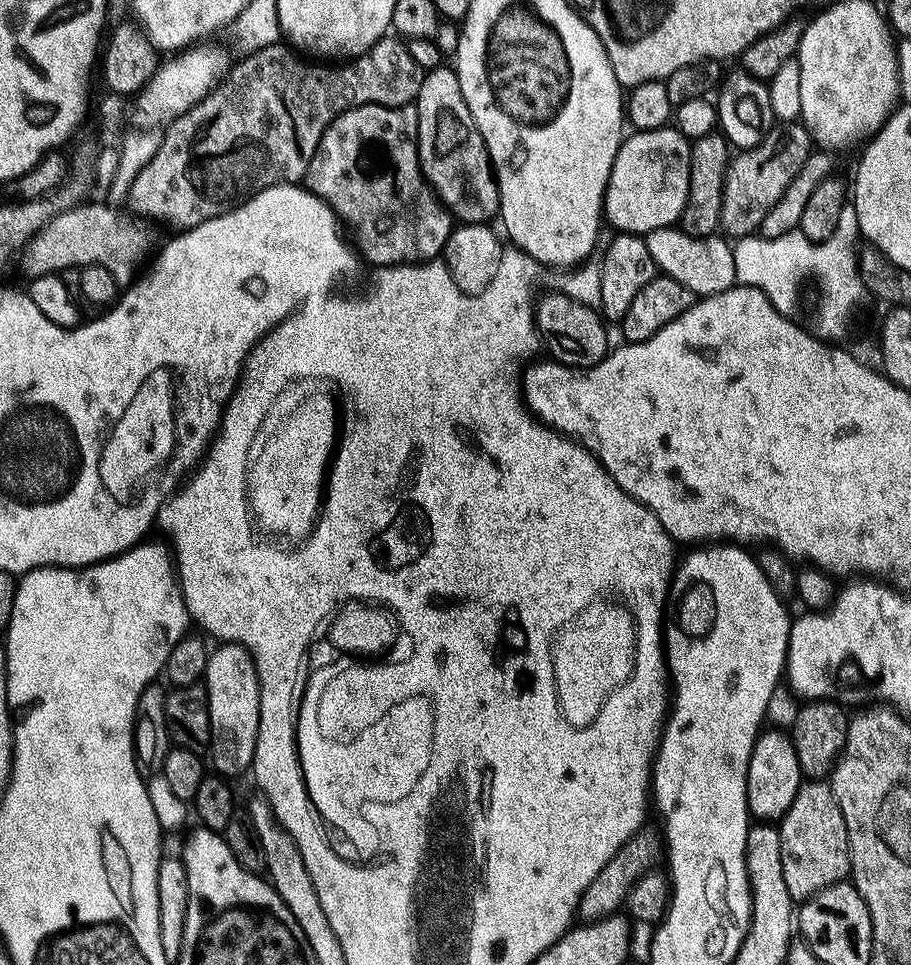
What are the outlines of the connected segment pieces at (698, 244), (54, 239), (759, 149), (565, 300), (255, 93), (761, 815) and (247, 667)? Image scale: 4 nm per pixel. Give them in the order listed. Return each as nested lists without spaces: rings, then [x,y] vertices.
[[[673,226],[647,233],[644,241],[646,247],[650,249],[650,255],[654,257],[657,269],[663,275],[682,282],[682,286],[687,286],[697,298],[722,294],[737,287],[733,245],[723,235],[691,236],[683,232],[680,227]]]
[[[81,202],[57,211],[51,222],[33,240],[28,241],[18,260],[24,263],[24,272],[28,278],[52,273],[64,274],[67,268],[79,270],[93,264],[110,270],[117,286],[128,286],[137,279],[141,271],[140,263],[149,259],[152,232],[147,227],[151,228],[143,219],[119,207],[112,207],[108,203]]]
[[[780,122],[775,126],[777,128],[770,129],[765,136],[763,133],[753,148],[737,151],[729,159],[722,190],[720,219],[720,228],[729,237],[750,236],[759,229],[770,206],[774,206],[774,202],[782,198],[786,186],[794,182],[794,174],[802,170],[802,162],[806,162],[806,158],[814,150],[814,141],[803,123]]]
[[[549,290],[535,301],[536,331],[540,333],[547,355],[568,368],[593,368],[608,357],[608,328],[603,315],[591,303],[570,298],[564,292]]]
[[[392,34],[361,56],[337,63],[340,64],[337,68],[313,62],[280,42],[249,52],[244,58],[229,67],[224,79],[211,92],[171,121],[165,127],[168,129],[163,129],[158,152],[143,166],[129,190],[126,204],[137,217],[169,224],[176,228],[172,230],[187,230],[226,214],[229,206],[256,196],[262,190],[279,184],[299,185],[306,174],[306,166],[310,166],[310,158],[314,158],[314,150],[318,150],[322,134],[338,114],[363,104],[398,108],[401,104],[413,103],[424,81],[424,72],[410,56],[407,43]]]
[[[764,730],[757,735],[746,774],[746,798],[749,813],[760,822],[776,822],[786,814],[794,794],[798,794],[802,773],[798,754],[794,754],[791,735],[784,730]]]
[[[221,643],[208,654],[204,679],[208,691],[210,730],[212,731],[212,764],[217,773],[225,778],[240,776],[249,771],[258,738],[258,710],[260,709],[260,687],[252,656],[241,644]]]

